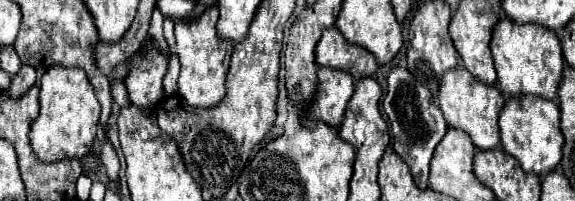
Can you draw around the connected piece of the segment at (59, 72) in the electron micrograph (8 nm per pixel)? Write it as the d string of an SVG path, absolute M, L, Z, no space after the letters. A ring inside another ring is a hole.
M49 66L41 78L39 92L41 112L31 126L31 146L43 162L55 162L65 158L83 158L91 152L99 126L99 102L93 94L93 86L87 80L85 70Z

